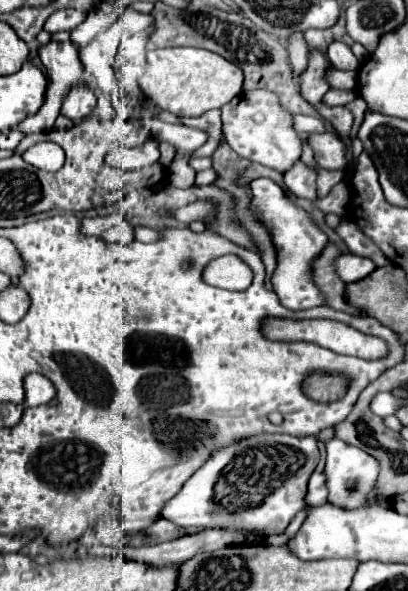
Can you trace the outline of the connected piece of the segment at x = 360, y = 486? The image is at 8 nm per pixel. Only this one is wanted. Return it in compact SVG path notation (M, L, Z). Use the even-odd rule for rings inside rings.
M332 437L328 443L326 443L326 451L328 451L328 457L326 457L326 477L328 477L328 501L334 503L334 505L340 505L340 507L358 507L364 503L364 497L366 493L370 491L376 491L374 489L374 483L376 483L376 475L378 475L378 461L368 455L366 451L354 447L354 445L348 445L346 441L338 439L338 437Z

